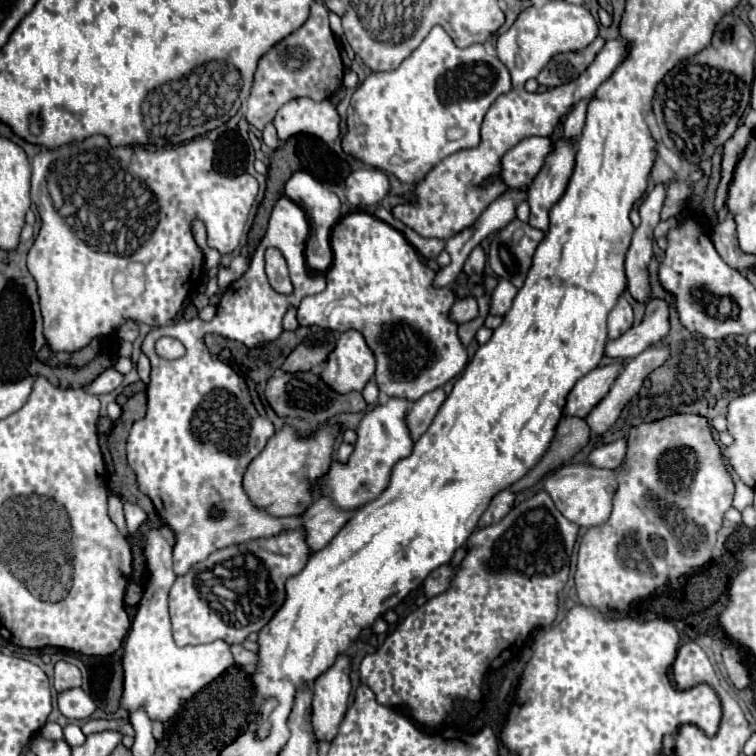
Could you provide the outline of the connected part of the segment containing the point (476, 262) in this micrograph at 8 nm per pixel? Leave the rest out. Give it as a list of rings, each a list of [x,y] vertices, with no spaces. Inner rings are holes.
[[[482,246],[474,248],[474,252],[468,256],[466,264],[464,264],[464,272],[466,274],[482,274],[486,264],[486,254],[482,250]]]

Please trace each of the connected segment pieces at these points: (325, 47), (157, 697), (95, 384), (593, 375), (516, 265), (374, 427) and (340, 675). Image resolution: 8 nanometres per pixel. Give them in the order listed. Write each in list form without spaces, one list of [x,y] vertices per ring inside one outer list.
[[[316,2],[310,10],[310,18],[290,36],[274,44],[258,62],[254,84],[246,102],[246,120],[262,130],[274,120],[274,114],[288,100],[308,96],[312,100],[326,100],[342,84],[344,66],[340,60],[340,50],[336,46],[334,34],[328,26],[328,10]]]
[[[150,530],[146,534],[144,556],[150,574],[124,644],[122,706],[128,710],[128,714],[144,708],[152,722],[168,722],[178,714],[182,702],[186,702],[198,690],[218,678],[228,666],[234,664],[234,658],[230,652],[230,644],[224,640],[184,648],[174,644],[168,614],[168,590],[176,580],[176,574],[172,572],[172,546],[162,538],[158,530]]]
[[[106,368],[98,378],[94,378],[84,390],[90,394],[108,394],[112,390],[116,390],[120,386],[120,378],[124,378],[120,372],[116,372],[114,368]]]
[[[608,364],[608,366],[598,366],[592,372],[588,372],[584,378],[576,382],[572,392],[568,394],[568,402],[564,408],[564,414],[586,418],[590,410],[608,394],[612,388],[614,380],[618,378],[620,370],[624,364]]]
[[[518,218],[506,228],[496,232],[490,240],[488,264],[496,276],[510,280],[516,288],[522,288],[526,274],[532,266],[536,246],[542,242],[544,232],[532,228]]]
[[[390,398],[386,404],[374,406],[372,410],[368,410],[356,428],[358,442],[354,446],[354,452],[348,464],[332,462],[330,472],[324,476],[324,482],[318,484],[318,494],[334,496],[334,502],[338,504],[338,508],[350,508],[350,510],[360,508],[366,502],[378,498],[390,482],[394,464],[410,456],[414,448],[414,440],[406,424],[408,406],[410,402],[406,398]]]
[[[340,654],[336,662],[320,674],[314,684],[314,702],[312,702],[312,726],[318,740],[334,740],[338,726],[348,708],[350,696],[350,658]]]

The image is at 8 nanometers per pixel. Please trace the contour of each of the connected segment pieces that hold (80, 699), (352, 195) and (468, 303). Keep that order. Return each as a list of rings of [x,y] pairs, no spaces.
[[[82,688],[62,692],[58,696],[58,708],[68,720],[86,720],[96,712],[94,700]]]
[[[360,168],[346,178],[346,198],[354,206],[378,204],[390,192],[388,176],[378,168]]]
[[[470,296],[466,300],[458,300],[452,304],[450,308],[450,320],[456,322],[456,324],[464,324],[464,322],[470,322],[478,316],[478,306],[476,306],[476,300]]]

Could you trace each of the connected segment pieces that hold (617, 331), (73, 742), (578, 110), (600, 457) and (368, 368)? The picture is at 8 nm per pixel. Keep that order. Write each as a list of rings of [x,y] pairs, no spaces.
[[[620,298],[616,308],[608,316],[608,338],[622,336],[634,324],[634,310],[626,298]]]
[[[68,724],[66,728],[64,728],[64,740],[66,740],[66,744],[68,746],[80,746],[80,744],[84,744],[84,740],[86,740],[86,736],[82,734],[82,730],[80,730],[80,726],[78,724]]]
[[[590,98],[580,100],[580,102],[572,108],[572,112],[568,114],[568,118],[566,118],[566,122],[564,122],[564,134],[566,134],[566,138],[570,138],[572,142],[582,134],[582,128],[584,128],[584,122],[586,122],[586,106],[588,106],[588,102],[590,102]]]
[[[616,440],[604,446],[598,446],[588,454],[588,464],[594,468],[618,468],[626,456],[626,440]]]
[[[348,330],[340,336],[320,376],[330,384],[330,388],[338,388],[338,392],[360,392],[374,376],[374,370],[376,356],[368,348],[364,336],[358,330]]]

